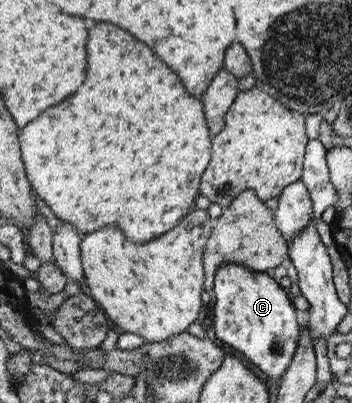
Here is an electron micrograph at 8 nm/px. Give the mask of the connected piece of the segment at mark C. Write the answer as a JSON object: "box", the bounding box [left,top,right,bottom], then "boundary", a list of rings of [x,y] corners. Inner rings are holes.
{"box":[212,264,301,378],"boundary":[[[220,264],[214,273],[213,292],[216,300],[212,314],[215,337],[240,352],[252,366],[256,366],[268,378],[281,378],[293,357],[301,320],[284,289],[265,272],[254,272],[240,264]]]}

